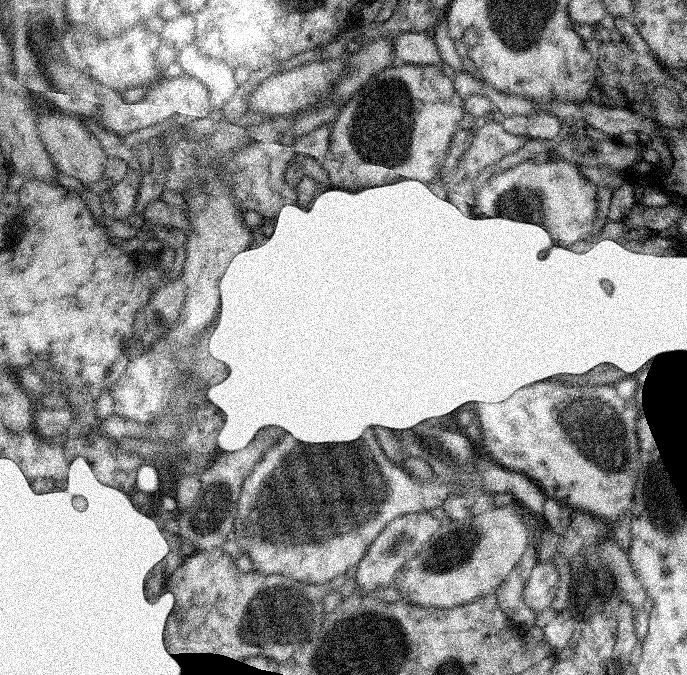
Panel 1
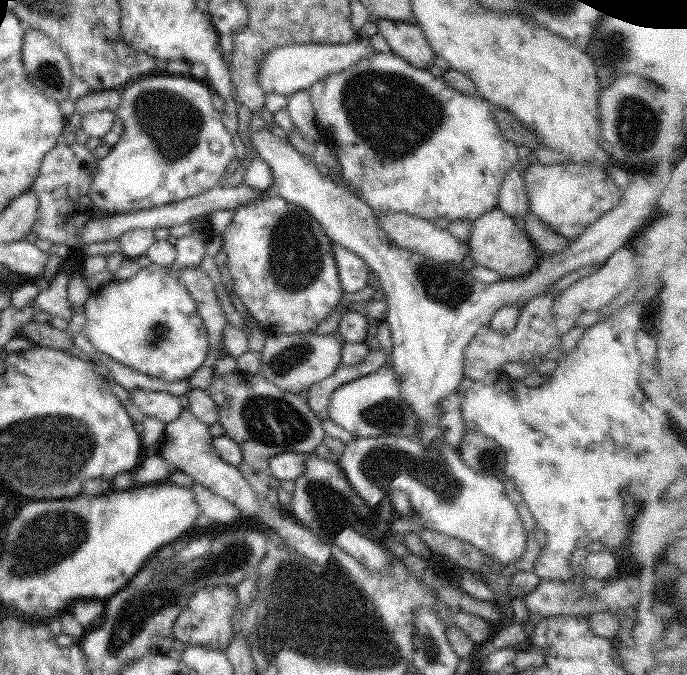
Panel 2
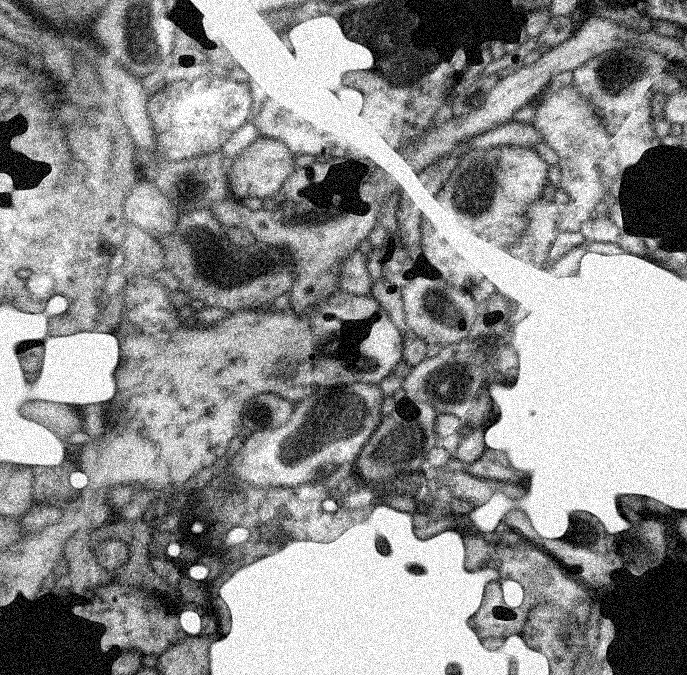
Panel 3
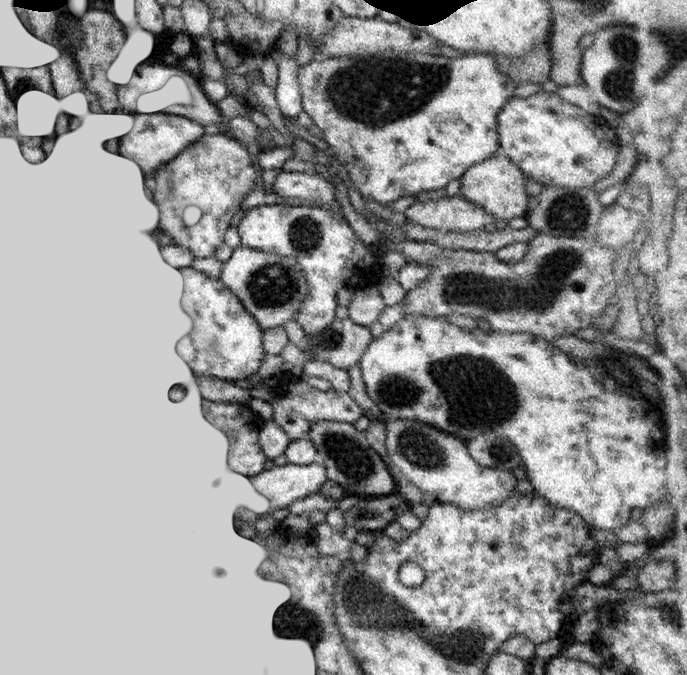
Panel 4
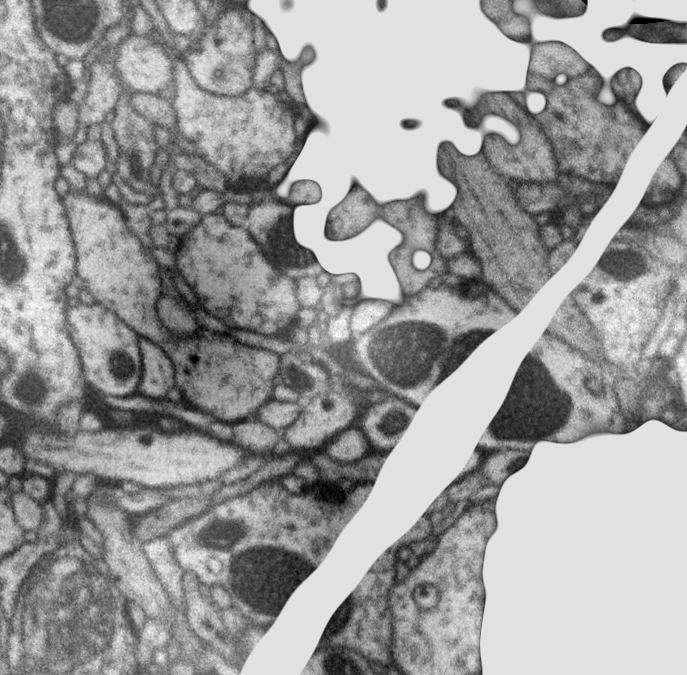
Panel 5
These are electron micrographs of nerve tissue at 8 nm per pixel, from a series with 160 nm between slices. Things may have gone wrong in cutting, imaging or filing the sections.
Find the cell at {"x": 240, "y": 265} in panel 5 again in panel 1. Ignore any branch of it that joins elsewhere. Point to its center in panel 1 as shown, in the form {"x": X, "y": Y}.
{"x": 520, "y": 214}

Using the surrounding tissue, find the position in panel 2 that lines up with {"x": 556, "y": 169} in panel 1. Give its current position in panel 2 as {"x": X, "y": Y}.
{"x": 117, "y": 289}

